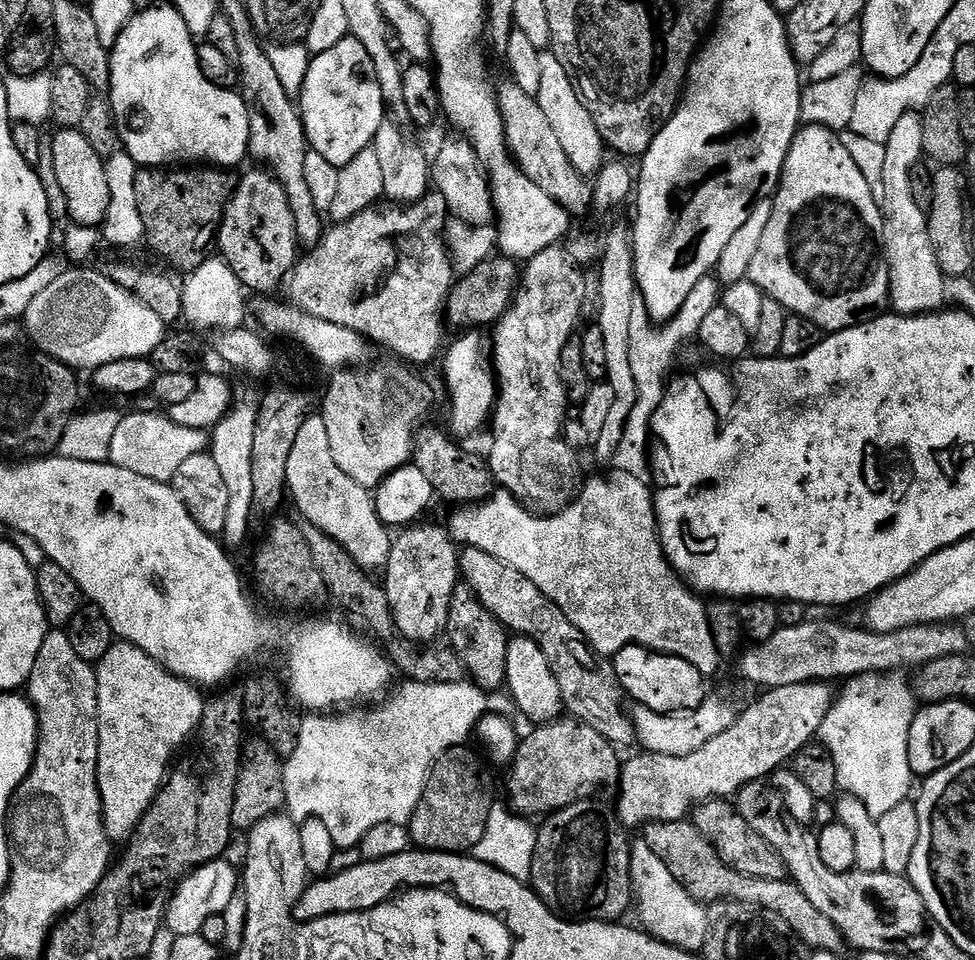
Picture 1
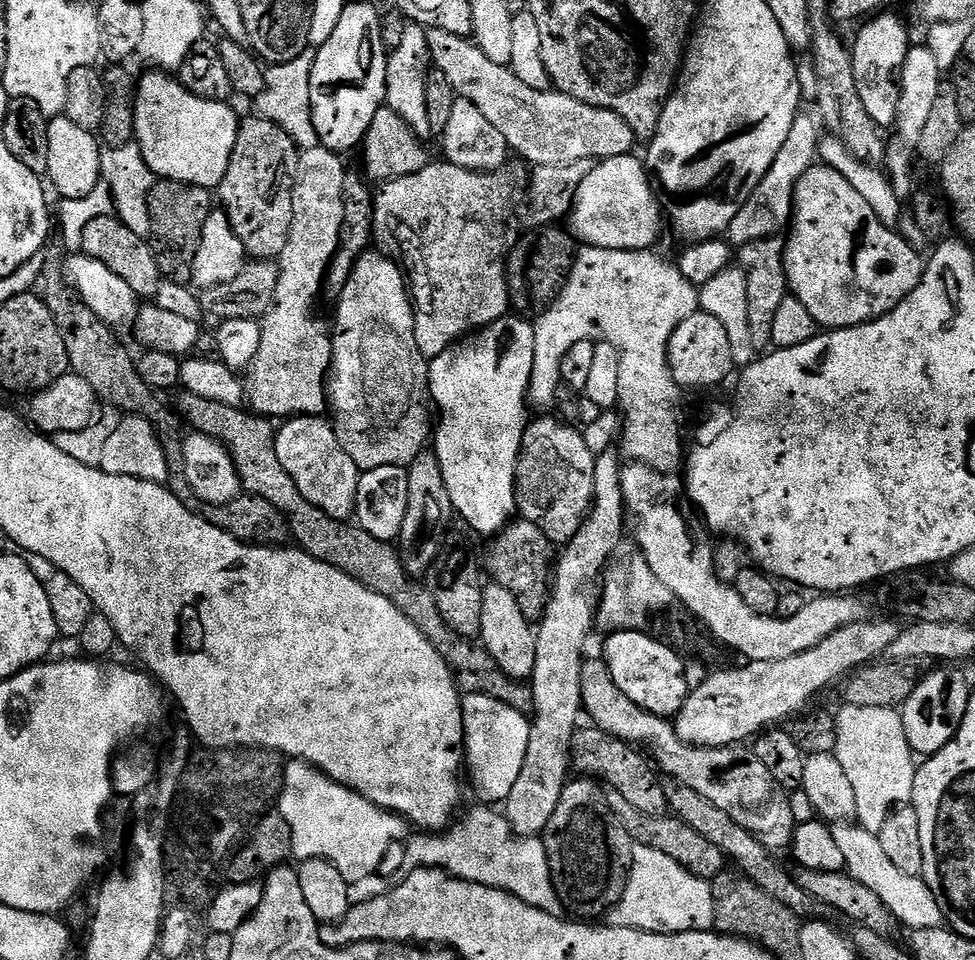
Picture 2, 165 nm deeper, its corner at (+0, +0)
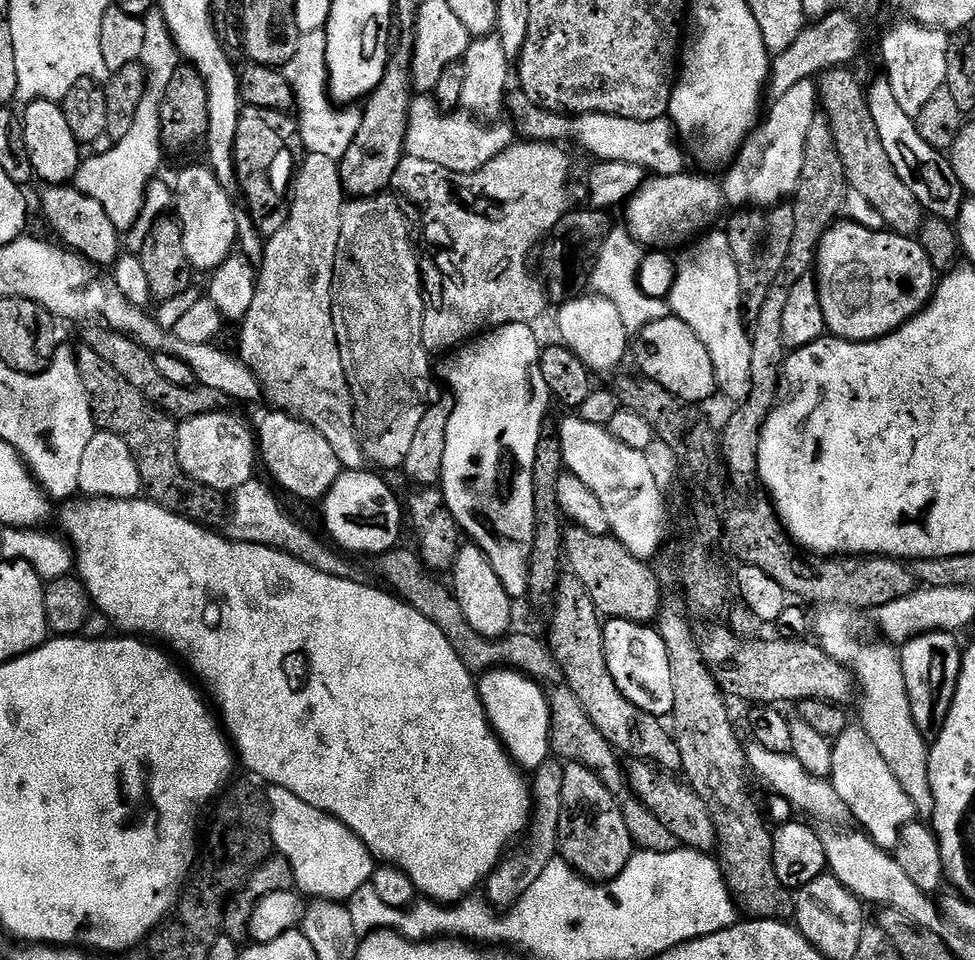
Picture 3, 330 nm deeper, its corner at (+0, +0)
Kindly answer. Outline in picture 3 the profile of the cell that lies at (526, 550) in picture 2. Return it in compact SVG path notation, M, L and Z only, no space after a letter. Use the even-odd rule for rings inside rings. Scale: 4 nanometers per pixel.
M561 575L560 581L556 584L552 610L552 625L548 628L546 643L552 649L552 656L558 662L570 690L574 690L578 702L582 702L582 708L586 710L586 714L590 714L590 720L594 722L594 726L598 726L598 730L602 730L602 736L606 738L606 742L610 742L617 753L623 754L625 757L628 755L628 758L651 762L665 772L679 773L682 768L682 757L673 733L667 727L664 729L665 721L659 716L646 714L646 710L638 710L638 706L634 706L634 702L630 702L630 698L626 698L626 694L622 694L622 690L618 690L618 682L614 682L614 674L610 674L610 666L606 666L604 624L600 611L594 606L590 594L586 594L586 586L582 586L582 582L578 582L576 576Z

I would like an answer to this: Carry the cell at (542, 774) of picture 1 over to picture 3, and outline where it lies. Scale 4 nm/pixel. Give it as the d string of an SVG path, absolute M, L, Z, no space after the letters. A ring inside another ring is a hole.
M633 759L626 771L633 794L648 807L654 818L658 818L658 822L662 822L662 826L666 826L666 830L670 830L670 834L674 834L674 838L680 840L683 847L706 853L711 853L717 847L716 824L711 818L711 811L687 782L638 759Z

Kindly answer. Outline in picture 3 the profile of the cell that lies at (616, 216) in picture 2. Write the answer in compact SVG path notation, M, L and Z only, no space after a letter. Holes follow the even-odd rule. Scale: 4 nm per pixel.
M653 175L645 179L643 186L629 197L624 210L628 219L626 227L640 245L656 250L672 250L675 244L687 245L707 233L715 225L712 223L726 212L726 201L723 187L708 176Z

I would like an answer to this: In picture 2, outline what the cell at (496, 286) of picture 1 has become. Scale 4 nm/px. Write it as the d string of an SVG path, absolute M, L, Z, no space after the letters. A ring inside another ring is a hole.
M548 226L543 229L544 237L528 236L511 245L508 253L508 302L513 313L525 318L538 318L560 296L564 281L568 279L569 269L578 251L577 241L571 231L560 229L560 226Z

